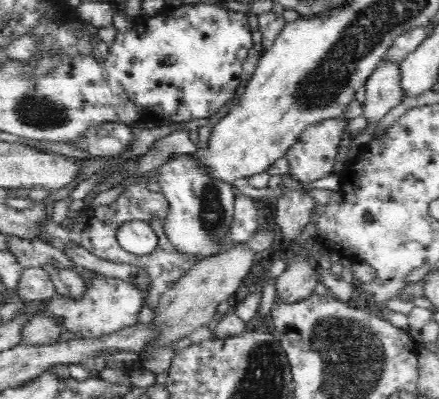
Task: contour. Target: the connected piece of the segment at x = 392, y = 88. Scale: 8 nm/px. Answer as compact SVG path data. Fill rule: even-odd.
M389 57L384 58L365 85L366 100L362 105L362 112L369 124L379 122L405 96L405 89L401 85L400 62Z

